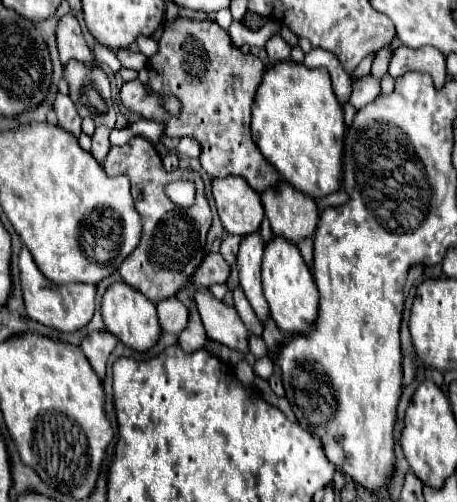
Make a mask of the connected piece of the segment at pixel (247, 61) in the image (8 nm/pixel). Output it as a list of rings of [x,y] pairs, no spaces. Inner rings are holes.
[[[170,20],[164,24],[164,34],[162,40],[158,42],[158,52],[154,54],[154,58],[150,58],[148,62],[148,74],[150,74],[150,90],[146,92],[146,88],[138,82],[126,82],[120,90],[120,100],[122,104],[148,120],[156,120],[160,124],[164,124],[164,134],[168,138],[194,138],[200,142],[200,164],[202,168],[212,176],[212,178],[222,178],[222,176],[242,176],[254,190],[264,192],[270,186],[276,186],[280,182],[280,174],[276,168],[272,168],[272,164],[260,154],[258,146],[252,142],[250,136],[250,108],[252,108],[252,98],[256,92],[256,86],[262,78],[264,72],[264,64],[254,64],[260,62],[256,56],[248,56],[244,54],[238,46],[232,44],[228,30],[220,28],[214,20]],[[158,94],[174,94],[180,98],[182,102],[182,118],[180,120],[166,120],[164,110],[158,104]]]

